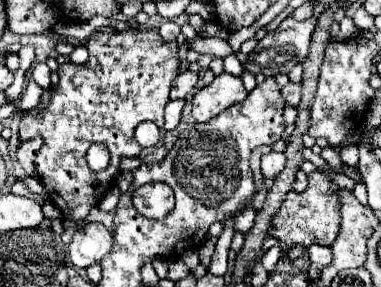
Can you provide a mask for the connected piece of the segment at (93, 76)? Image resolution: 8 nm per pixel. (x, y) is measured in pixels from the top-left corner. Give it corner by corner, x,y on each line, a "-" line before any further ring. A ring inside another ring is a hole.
126,29
126,31
114,31
104,33
96,31
90,35
86,49
90,53
88,61
84,65
76,65
72,61
58,67
58,91
52,93
50,105
42,113
26,113
20,121
20,139
24,137
42,137
42,147
36,155
36,173
40,175
40,181
44,189
48,191
50,201
60,209
64,221
82,223
90,209
100,203
100,199
106,195
106,191
114,185
116,175
120,173
120,159
122,157
136,157
140,153
140,145
134,139
134,129
140,121
154,121
162,127
164,123
164,107
170,101
168,91
172,81
178,75
178,45
176,41
164,43
158,31
142,31
142,29
-
100,141
110,151
110,165
94,173
90,171
86,163
86,151
88,147

